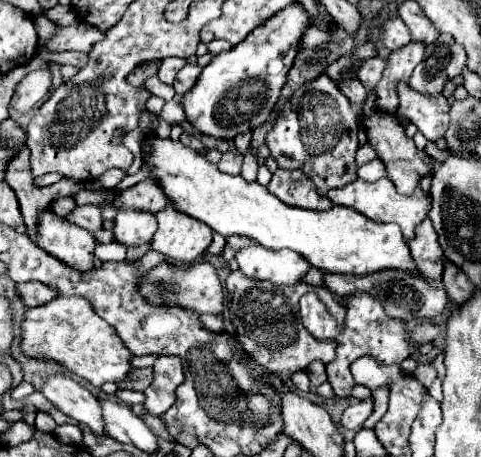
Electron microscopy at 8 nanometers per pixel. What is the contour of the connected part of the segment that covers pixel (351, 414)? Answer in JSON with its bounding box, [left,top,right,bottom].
[341,397,373,429]

